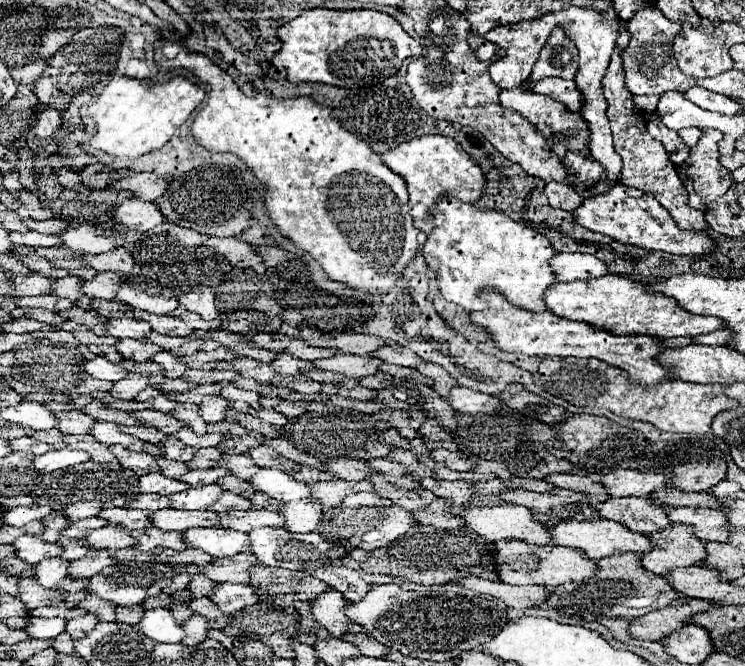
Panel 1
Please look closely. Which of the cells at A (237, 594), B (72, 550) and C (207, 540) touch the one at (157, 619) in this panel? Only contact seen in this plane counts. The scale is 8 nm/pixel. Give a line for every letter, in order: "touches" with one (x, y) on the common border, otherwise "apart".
A: apart
B: apart
C: apart

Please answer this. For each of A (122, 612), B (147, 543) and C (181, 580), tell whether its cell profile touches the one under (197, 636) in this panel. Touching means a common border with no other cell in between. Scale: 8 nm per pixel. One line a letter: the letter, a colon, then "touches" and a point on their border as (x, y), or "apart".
A: apart
B: apart
C: apart

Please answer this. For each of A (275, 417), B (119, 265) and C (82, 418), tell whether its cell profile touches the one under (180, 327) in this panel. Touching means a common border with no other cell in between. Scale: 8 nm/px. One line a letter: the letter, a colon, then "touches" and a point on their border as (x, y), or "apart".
A: apart
B: apart
C: apart

